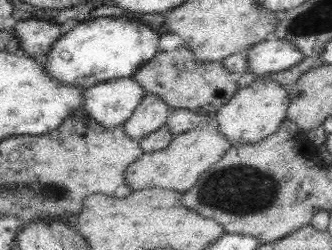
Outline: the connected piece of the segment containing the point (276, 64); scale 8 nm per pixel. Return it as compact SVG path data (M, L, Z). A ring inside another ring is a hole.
M276 37L266 38L246 50L248 72L264 76L292 68L303 56L295 44Z

